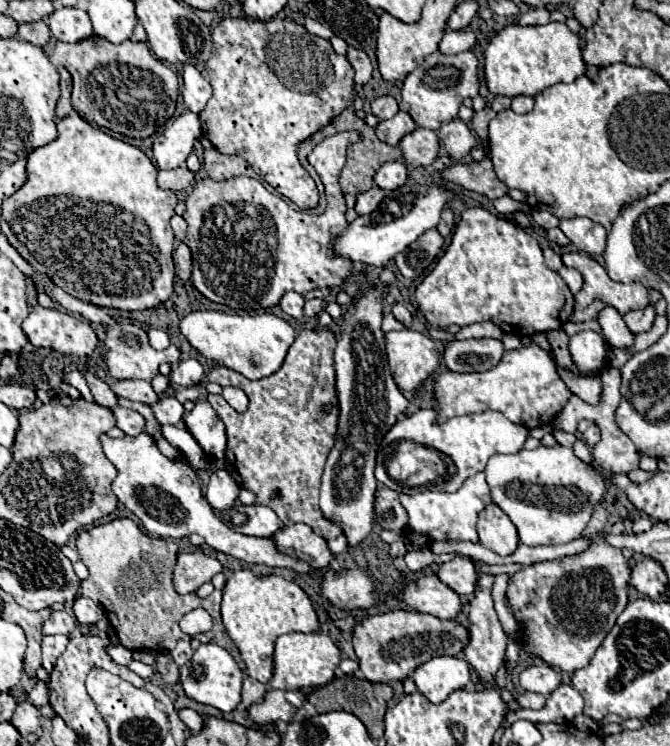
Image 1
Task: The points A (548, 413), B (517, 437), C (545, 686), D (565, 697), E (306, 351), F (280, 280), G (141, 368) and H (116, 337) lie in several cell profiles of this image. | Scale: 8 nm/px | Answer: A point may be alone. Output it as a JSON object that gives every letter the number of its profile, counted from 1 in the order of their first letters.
{"A":1,"B":2,"C":3,"D":4,"E":5,"F":6,"G":7,"H":7}

